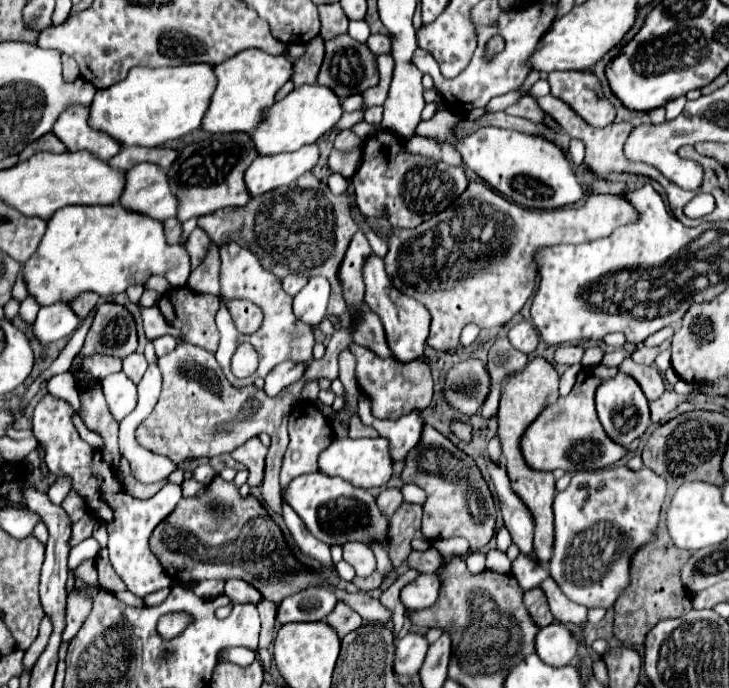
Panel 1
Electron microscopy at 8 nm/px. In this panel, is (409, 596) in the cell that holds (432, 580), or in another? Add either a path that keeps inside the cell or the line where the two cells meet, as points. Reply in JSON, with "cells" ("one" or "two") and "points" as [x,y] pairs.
{"cells":"one","points":[[421,589]]}

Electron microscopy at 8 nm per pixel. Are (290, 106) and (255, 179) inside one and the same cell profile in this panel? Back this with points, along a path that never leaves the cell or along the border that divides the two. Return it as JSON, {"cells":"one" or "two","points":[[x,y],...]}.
{"cells":"two","points":[[258,157],[275,156],[281,153],[295,152],[302,148],[302,146],[307,146],[308,144],[316,143]]}

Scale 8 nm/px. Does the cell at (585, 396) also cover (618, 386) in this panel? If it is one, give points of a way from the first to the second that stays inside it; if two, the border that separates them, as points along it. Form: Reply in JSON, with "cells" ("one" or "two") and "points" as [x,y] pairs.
{"cells":"two","points":[[619,371],[614,377],[602,380],[602,383],[596,388],[596,412],[598,412],[598,418],[606,434],[614,442],[626,447]]}

